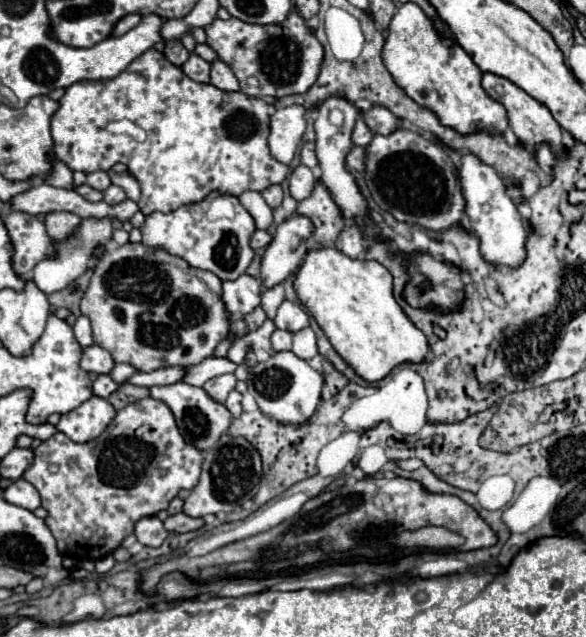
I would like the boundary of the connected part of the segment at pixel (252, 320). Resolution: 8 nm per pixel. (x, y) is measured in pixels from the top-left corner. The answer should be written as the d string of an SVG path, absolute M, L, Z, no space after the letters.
M256 307L256 309L252 311L252 315L246 315L246 317L244 317L244 321L246 321L248 329L254 331L254 329L258 329L258 327L266 321L266 313L262 311L262 307Z

